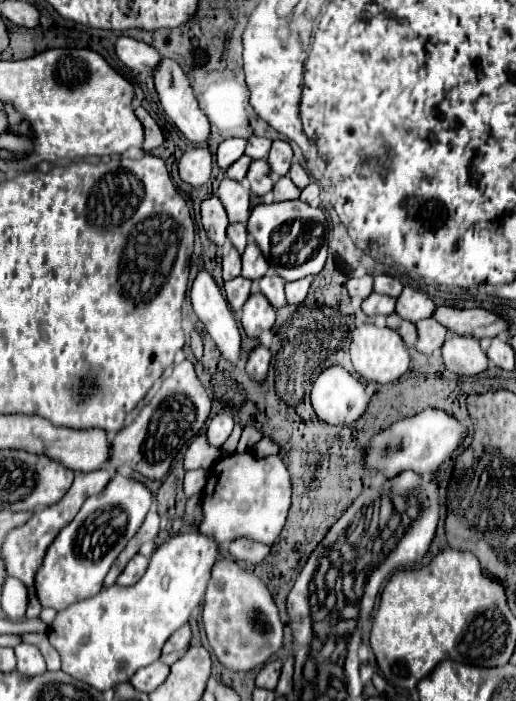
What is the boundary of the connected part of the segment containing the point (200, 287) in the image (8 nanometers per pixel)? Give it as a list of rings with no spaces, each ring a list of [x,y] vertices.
[[[206,269],[200,271],[198,277],[194,279],[190,299],[194,305],[194,313],[204,323],[222,357],[228,363],[238,365],[242,353],[240,329],[228,301],[224,299],[224,295],[220,293],[220,289],[216,287],[214,279],[208,275]]]

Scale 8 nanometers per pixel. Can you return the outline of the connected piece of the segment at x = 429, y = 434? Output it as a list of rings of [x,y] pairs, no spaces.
[[[430,407],[414,417],[400,419],[392,423],[386,431],[378,433],[368,445],[366,465],[370,469],[384,471],[386,477],[394,477],[404,469],[412,469],[416,473],[428,473],[432,469],[438,469],[466,437],[468,437],[468,427],[464,423],[460,423],[454,415],[448,415],[442,409]]]

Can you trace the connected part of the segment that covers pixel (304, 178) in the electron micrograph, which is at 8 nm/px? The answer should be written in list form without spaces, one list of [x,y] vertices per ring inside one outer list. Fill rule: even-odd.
[[[294,163],[294,165],[290,167],[288,177],[290,177],[292,183],[294,183],[296,187],[300,187],[300,189],[304,189],[304,187],[310,183],[310,175],[308,175],[308,173],[302,169],[302,165],[298,165],[298,163]]]

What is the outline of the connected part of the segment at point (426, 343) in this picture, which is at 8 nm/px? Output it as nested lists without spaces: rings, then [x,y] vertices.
[[[432,317],[418,321],[416,329],[418,329],[416,349],[420,353],[426,353],[426,355],[430,355],[436,349],[440,349],[442,343],[444,343],[444,339],[446,339],[446,333],[448,333],[448,329],[442,327],[438,321],[434,321]]]

